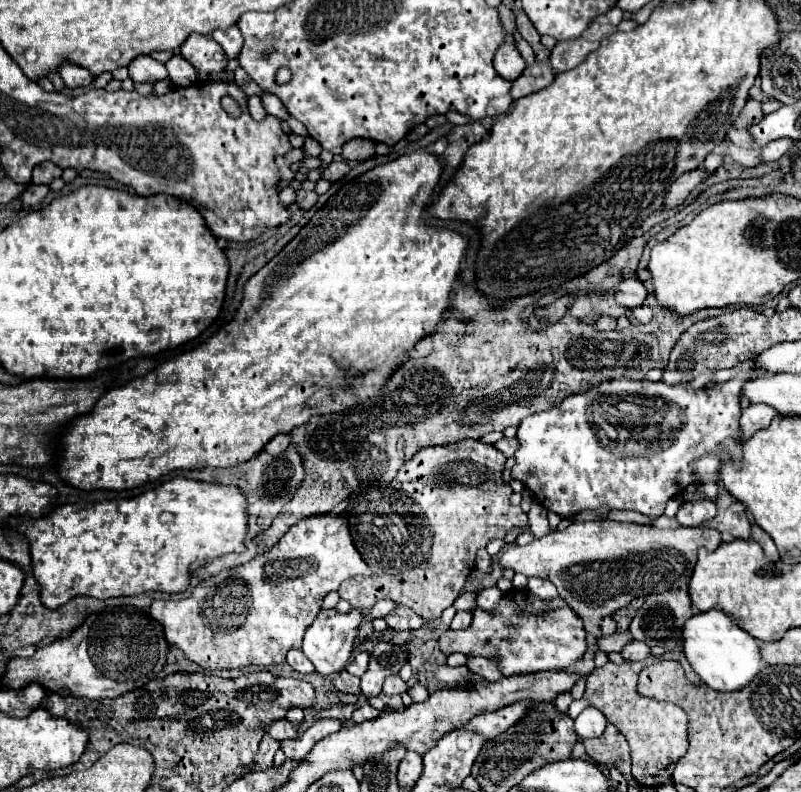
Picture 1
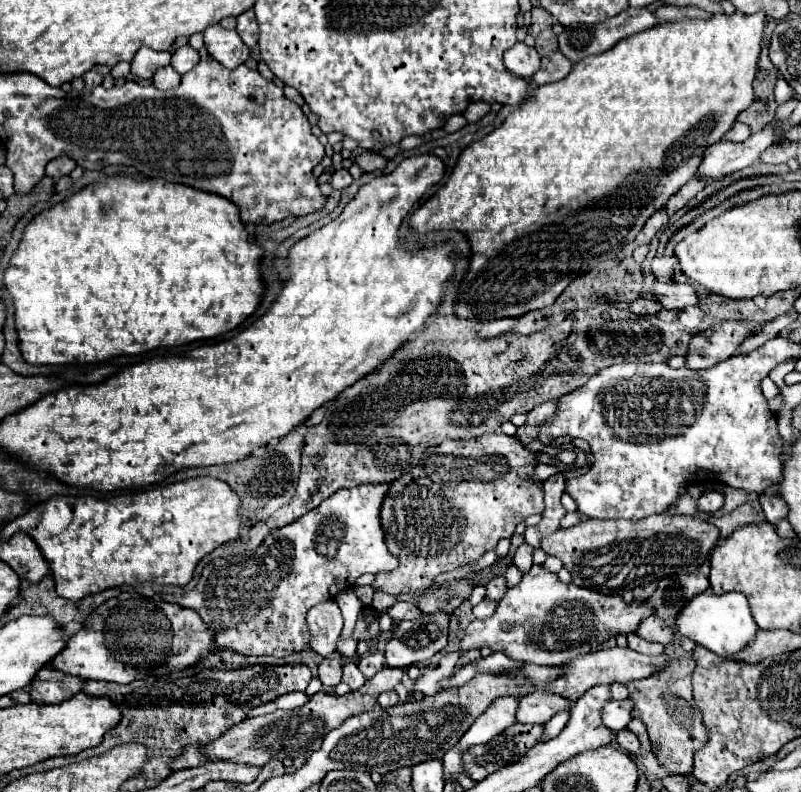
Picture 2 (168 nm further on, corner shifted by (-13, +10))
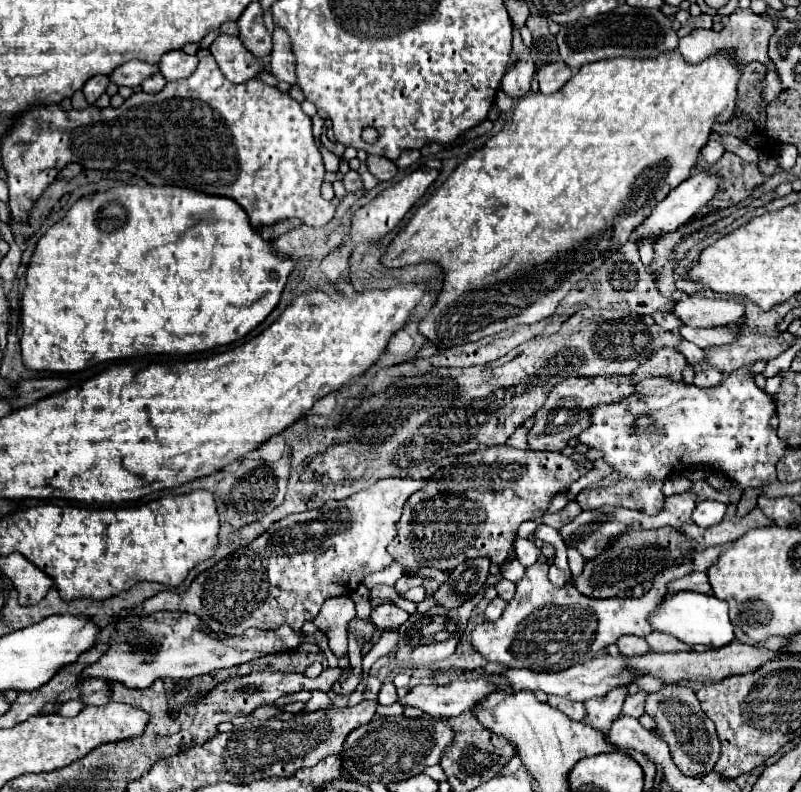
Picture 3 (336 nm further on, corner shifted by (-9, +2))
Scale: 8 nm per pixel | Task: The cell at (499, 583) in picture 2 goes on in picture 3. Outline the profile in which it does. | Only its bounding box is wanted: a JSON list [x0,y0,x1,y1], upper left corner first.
[495,579,515,601]

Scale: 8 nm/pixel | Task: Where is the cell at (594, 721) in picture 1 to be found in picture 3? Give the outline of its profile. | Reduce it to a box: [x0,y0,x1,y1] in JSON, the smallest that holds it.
[621,693,647,719]

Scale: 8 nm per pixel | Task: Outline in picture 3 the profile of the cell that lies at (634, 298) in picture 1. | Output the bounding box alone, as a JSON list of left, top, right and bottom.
[673,297,745,327]

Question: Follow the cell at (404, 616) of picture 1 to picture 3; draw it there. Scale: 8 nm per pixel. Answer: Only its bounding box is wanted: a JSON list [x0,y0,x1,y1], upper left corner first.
[371,603,409,631]

